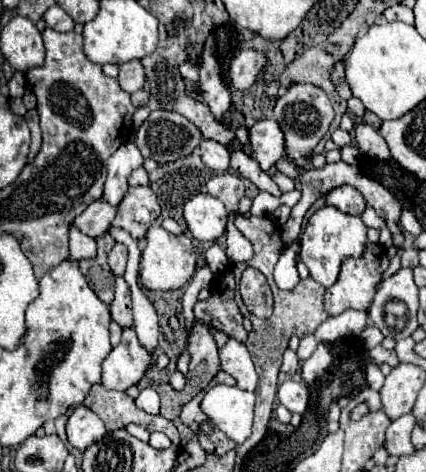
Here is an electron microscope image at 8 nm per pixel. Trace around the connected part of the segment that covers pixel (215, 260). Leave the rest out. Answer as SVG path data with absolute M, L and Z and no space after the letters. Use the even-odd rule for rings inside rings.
M212 244L208 250L206 250L206 264L208 268L218 276L220 272L224 272L228 268L228 258L224 254L224 250L218 246L218 244Z

